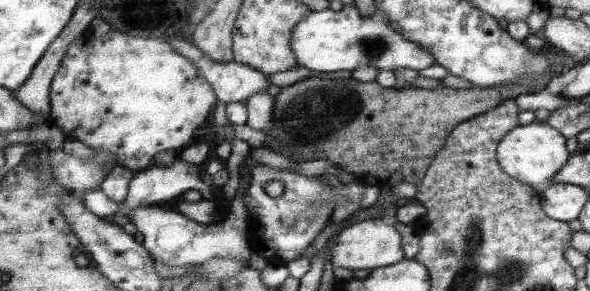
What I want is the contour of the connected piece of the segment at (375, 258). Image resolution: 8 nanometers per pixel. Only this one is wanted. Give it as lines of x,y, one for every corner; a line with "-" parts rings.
380,219
358,222
339,231
330,251
330,263
333,267
344,267
352,271
386,268
403,260
400,238
400,234
392,226
380,222

